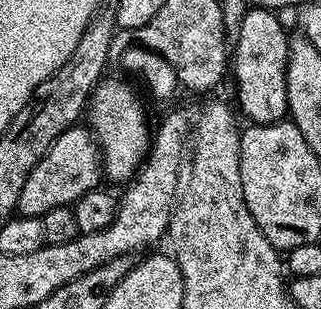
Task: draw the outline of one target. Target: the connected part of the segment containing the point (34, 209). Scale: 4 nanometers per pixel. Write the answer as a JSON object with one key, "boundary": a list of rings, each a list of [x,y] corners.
{"boundary":[[[89,126],[69,127],[52,141],[48,153],[44,153],[32,173],[28,173],[28,181],[24,181],[24,189],[20,189],[17,214],[40,217],[48,213],[48,209],[71,206],[84,197],[84,193],[95,190],[99,186],[98,178],[101,180],[103,175],[98,141]]]}

